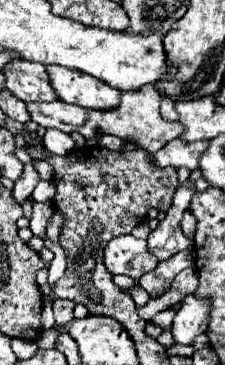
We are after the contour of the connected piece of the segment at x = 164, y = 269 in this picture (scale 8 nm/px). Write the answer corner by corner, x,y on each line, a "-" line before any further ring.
193,249
179,251
175,257
161,261
155,271
149,271
147,275
143,275
139,279
139,285
151,295
151,299
159,297
171,287
175,275
187,267
195,267
195,251

